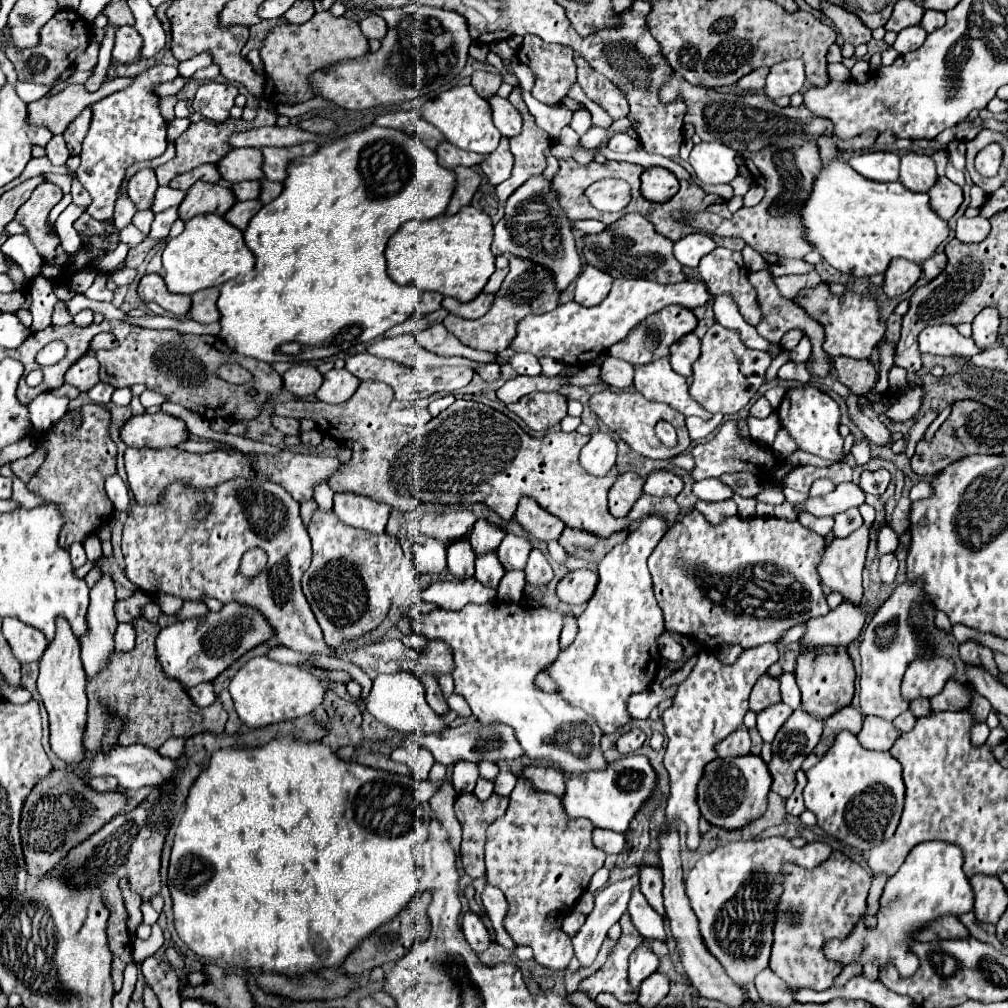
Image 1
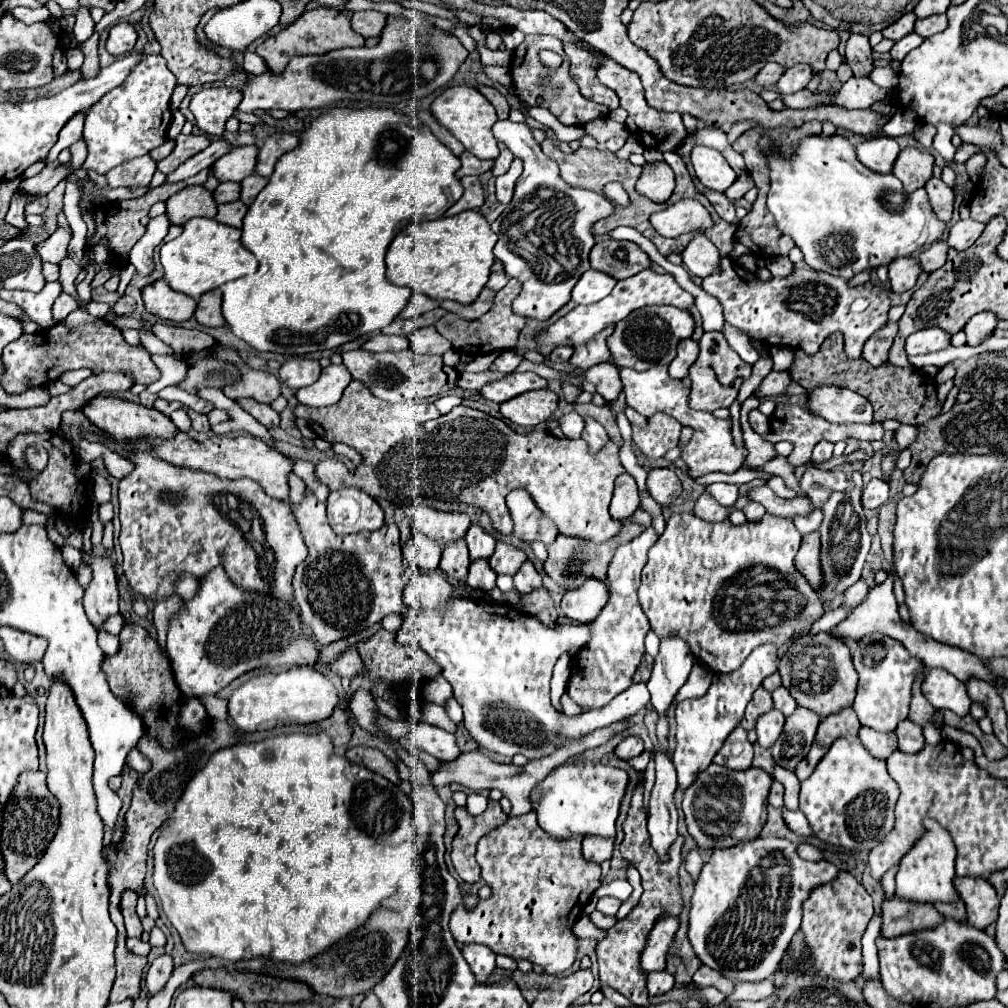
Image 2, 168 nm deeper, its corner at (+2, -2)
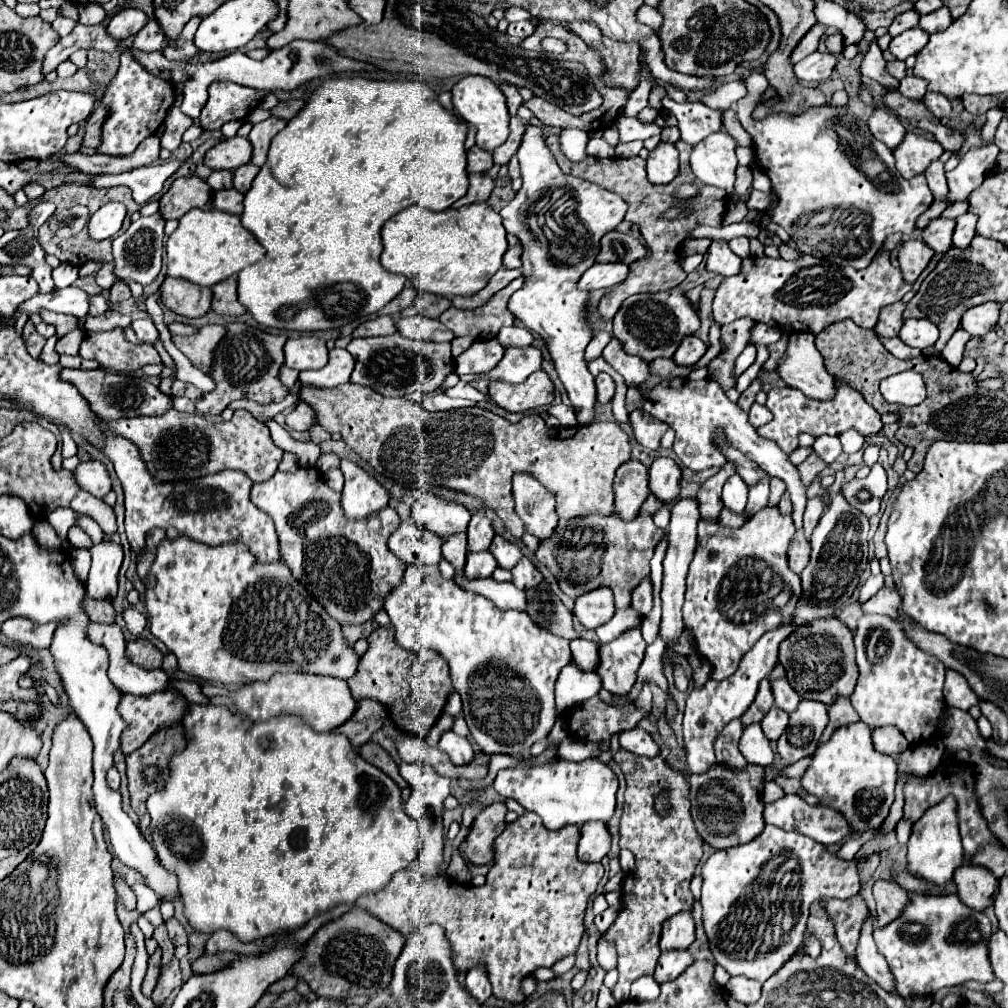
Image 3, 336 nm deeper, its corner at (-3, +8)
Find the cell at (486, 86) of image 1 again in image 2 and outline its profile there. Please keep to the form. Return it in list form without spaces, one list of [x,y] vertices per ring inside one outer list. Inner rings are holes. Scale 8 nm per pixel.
[[[481,86],[479,90],[481,90],[481,94],[483,94],[483,96],[485,96],[493,106],[495,106],[499,120],[509,118],[509,112],[511,112],[509,102],[507,102],[507,98],[505,98],[497,88],[493,88],[493,86]]]

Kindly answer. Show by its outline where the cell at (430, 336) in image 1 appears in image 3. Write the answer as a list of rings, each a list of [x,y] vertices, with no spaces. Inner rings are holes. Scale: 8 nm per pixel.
[[[412,316],[412,318],[398,318],[396,320],[398,332],[406,338],[414,340],[432,340],[432,342],[452,342],[454,334],[442,326],[440,320],[432,320],[426,316]]]

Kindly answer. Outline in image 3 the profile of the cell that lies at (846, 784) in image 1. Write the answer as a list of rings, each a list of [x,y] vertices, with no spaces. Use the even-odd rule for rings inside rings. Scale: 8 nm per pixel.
[[[864,722],[838,728],[828,742],[816,748],[810,768],[802,776],[802,788],[818,798],[822,806],[838,810],[852,828],[852,834],[876,830],[894,802],[898,762],[894,756],[880,754],[872,746],[872,728]]]

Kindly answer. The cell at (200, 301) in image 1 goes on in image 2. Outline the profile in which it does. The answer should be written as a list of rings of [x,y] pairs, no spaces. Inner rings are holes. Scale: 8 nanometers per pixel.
[[[213,290],[213,292],[205,292],[205,296],[201,296],[197,310],[195,310],[195,320],[203,326],[225,326],[225,318],[221,314],[221,290]]]

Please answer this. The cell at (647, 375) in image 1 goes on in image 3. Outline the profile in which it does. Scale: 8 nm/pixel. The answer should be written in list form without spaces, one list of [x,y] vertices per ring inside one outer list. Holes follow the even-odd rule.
[[[678,376],[660,378],[660,382],[654,388],[642,394],[642,408],[654,418],[660,418],[672,426],[672,430],[676,432],[676,440],[674,440],[676,456],[682,460],[686,468],[696,470],[696,472],[708,470],[712,466],[722,468],[726,464],[726,456],[716,444],[716,432],[724,430],[728,446],[734,446],[736,450],[746,454],[770,476],[778,476],[786,482],[786,488],[790,492],[792,506],[794,506],[792,510],[794,524],[796,528],[802,528],[802,514],[804,514],[808,498],[806,498],[806,486],[800,482],[796,466],[788,462],[788,454],[784,454],[776,442],[762,438],[754,430],[754,426],[748,422],[748,414],[738,404],[726,398],[718,382],[714,382],[712,378],[704,378],[698,382],[688,380],[688,378],[678,378]]]

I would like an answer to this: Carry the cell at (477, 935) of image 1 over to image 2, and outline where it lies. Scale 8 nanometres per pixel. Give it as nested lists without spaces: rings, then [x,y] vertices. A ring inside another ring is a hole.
[[[469,944],[469,946],[461,948],[461,952],[463,952],[463,958],[467,960],[467,964],[469,964],[475,980],[479,984],[485,984],[487,978],[489,978],[489,974],[495,968],[495,954],[489,952],[489,948],[479,946],[479,944]]]

